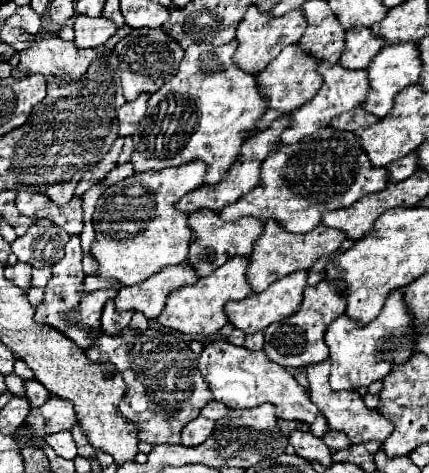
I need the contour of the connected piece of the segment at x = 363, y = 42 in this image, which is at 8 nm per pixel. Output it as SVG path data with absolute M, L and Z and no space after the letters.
M355 27L347 31L345 39L347 43L345 43L345 51L339 63L347 69L367 69L371 59L385 45L383 39L375 39L375 35L371 35L369 27Z

